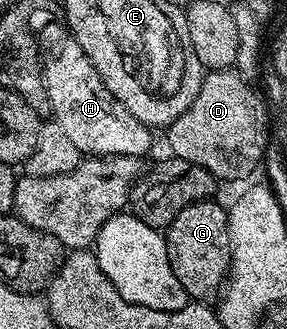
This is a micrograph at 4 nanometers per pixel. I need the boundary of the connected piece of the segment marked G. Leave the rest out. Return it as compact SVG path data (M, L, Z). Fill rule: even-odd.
M214 201L188 204L188 208L179 212L176 220L172 220L172 224L164 231L168 264L172 264L174 278L180 280L181 287L190 300L203 304L209 303L209 298L219 297L228 277L230 264L230 215L225 205L221 206Z

